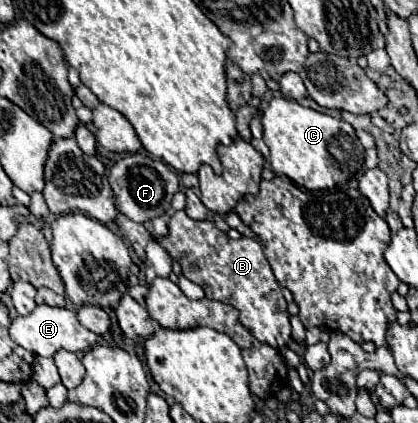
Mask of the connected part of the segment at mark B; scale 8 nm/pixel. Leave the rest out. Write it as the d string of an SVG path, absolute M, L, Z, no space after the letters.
M173 215L169 223L169 235L159 239L171 257L177 257L183 275L197 283L207 297L223 301L239 309L243 325L265 345L285 347L291 341L291 325L285 297L273 271L263 255L263 247L249 237L237 241L217 229L211 221L195 221L187 215Z

